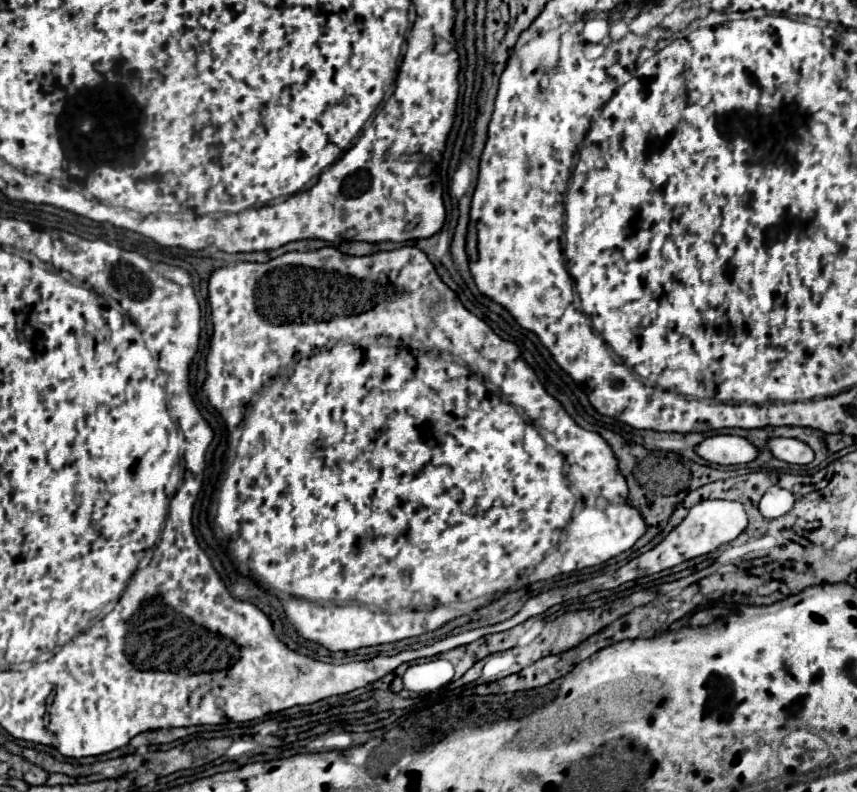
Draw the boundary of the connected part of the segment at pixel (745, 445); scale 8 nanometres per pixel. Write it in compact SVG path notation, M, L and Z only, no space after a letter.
M708 436L698 444L698 456L714 464L748 464L758 450L740 436Z

